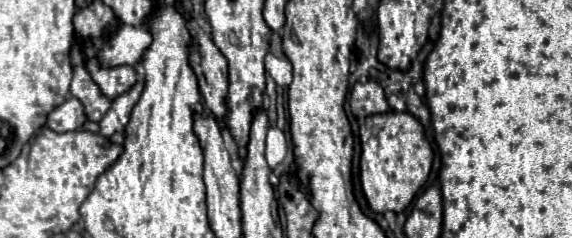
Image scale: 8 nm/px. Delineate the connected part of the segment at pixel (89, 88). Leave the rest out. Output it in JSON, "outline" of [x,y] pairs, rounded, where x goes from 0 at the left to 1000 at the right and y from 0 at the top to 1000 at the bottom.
{"outline":[[[129,181],[126,197],[126,282],[129,282],[129,332],[122,357],[122,391],[143,424],[147,475],[154,508],[175,508],[182,475],[192,458],[192,424],[175,391],[171,357],[161,340],[157,307],[147,282],[147,223],[140,189]]]}

